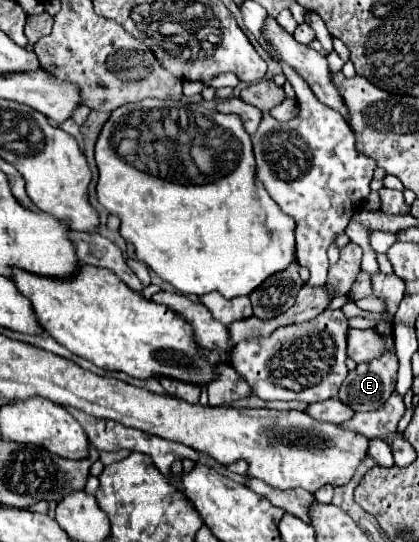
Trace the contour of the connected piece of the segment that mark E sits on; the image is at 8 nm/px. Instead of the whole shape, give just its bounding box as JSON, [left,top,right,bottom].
[338,351,398,411]

